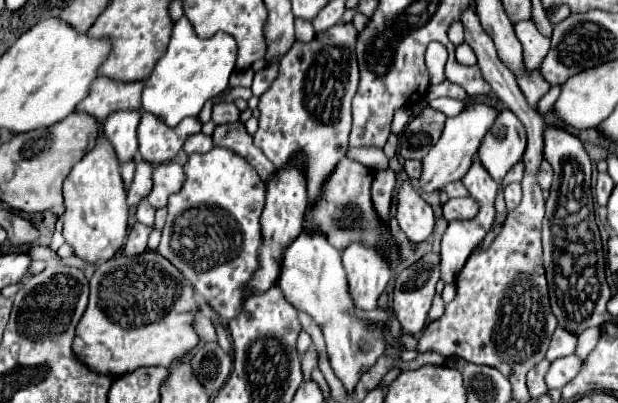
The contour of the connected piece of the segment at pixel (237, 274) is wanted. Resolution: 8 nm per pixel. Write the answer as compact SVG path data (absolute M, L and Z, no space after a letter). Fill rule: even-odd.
M215 147L203 155L191 155L183 169L185 183L179 193L169 197L167 221L161 231L157 253L169 259L187 277L187 281L191 281L197 295L207 301L207 305L221 317L221 323L227 327L229 321L237 319L243 313L243 303L253 295L249 283L261 269L259 247L263 245L263 235L259 217L265 205L265 185L245 159L223 147Z

